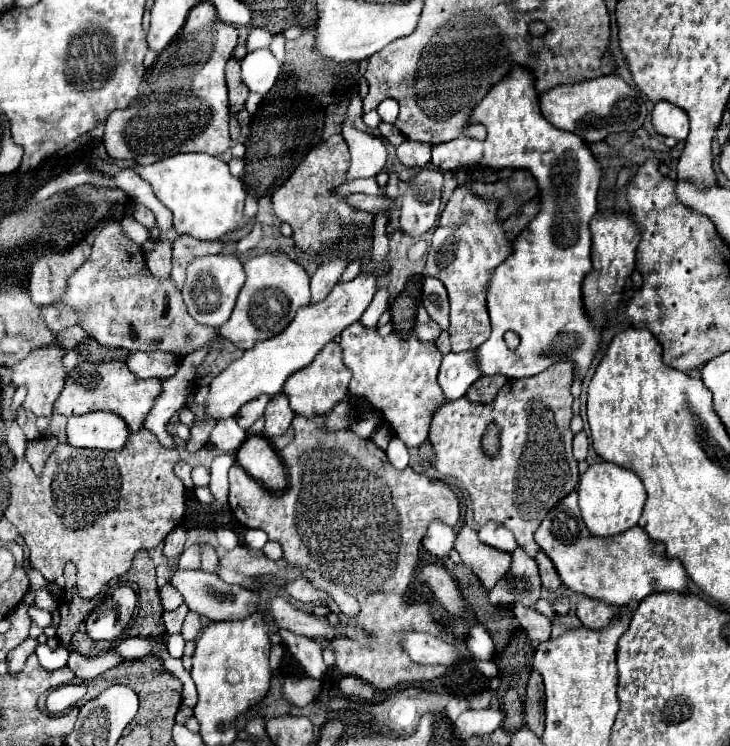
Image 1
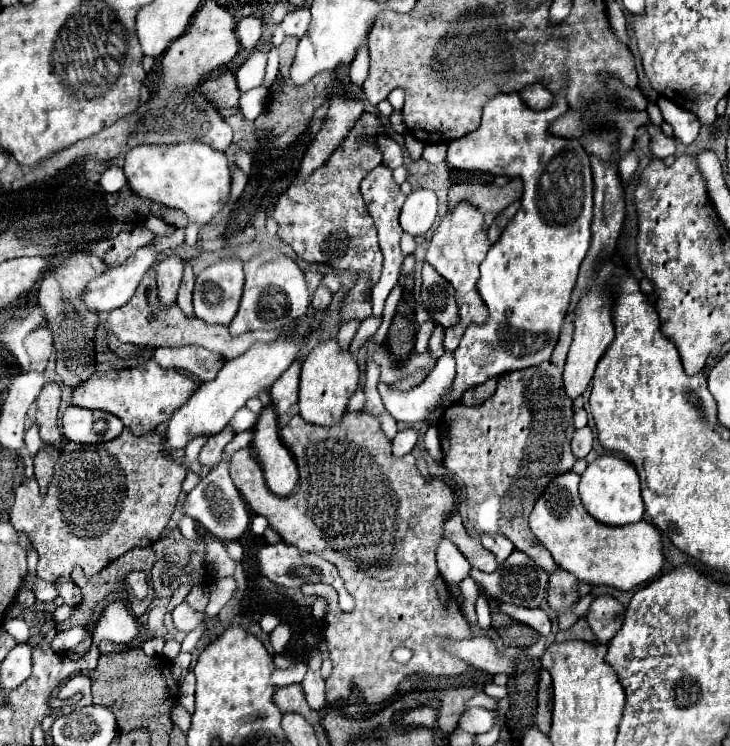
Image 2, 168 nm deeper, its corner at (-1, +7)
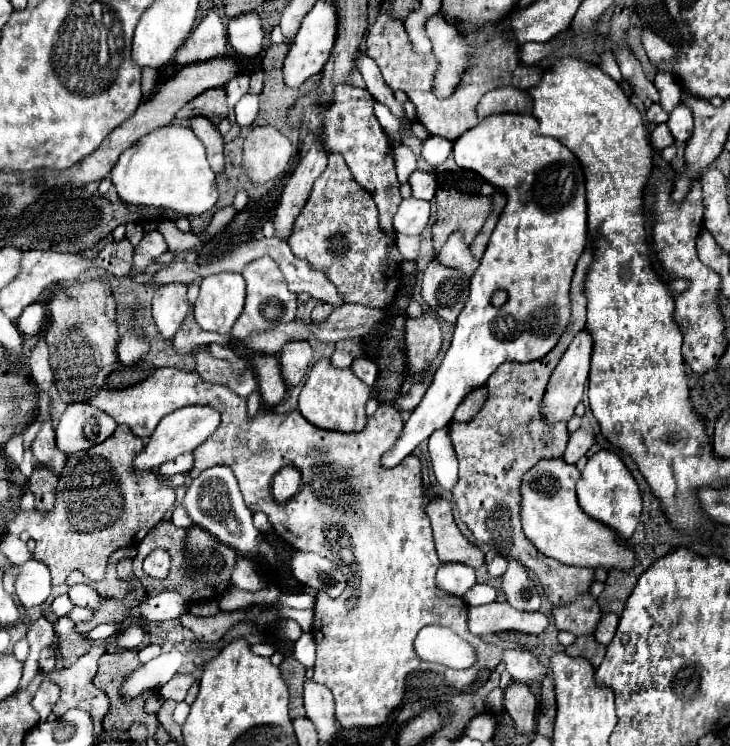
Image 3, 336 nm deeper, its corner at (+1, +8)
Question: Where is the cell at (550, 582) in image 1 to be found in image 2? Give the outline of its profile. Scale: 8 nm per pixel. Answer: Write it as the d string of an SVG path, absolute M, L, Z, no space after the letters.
M554 569L548 581L548 603L556 613L570 609L578 601L578 581L564 569Z

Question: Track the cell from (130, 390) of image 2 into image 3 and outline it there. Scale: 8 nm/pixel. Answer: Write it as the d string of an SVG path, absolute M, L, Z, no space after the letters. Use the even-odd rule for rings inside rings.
M158 368L152 376L148 376L144 382L124 388L124 390L100 390L98 396L90 400L92 406L100 408L108 416L112 416L118 424L130 426L130 430L136 436L150 436L158 422L182 408L182 406L212 406L216 412L220 412L220 426L218 432L212 434L204 444L196 448L196 462L192 470L188 472L190 478L200 476L206 468L214 464L228 464L240 484L240 492L244 496L246 506L252 512L262 510L274 530L296 550L316 552L320 556L326 556L334 560L344 574L348 576L348 588L338 596L330 598L326 592L316 594L316 608L314 608L314 624L312 634L318 646L316 652L316 668L312 680L318 684L324 684L332 690L336 700L336 716L344 730L350 728L376 728L388 722L394 708L402 704L404 690L406 690L406 676L416 670L434 670L444 676L444 684L456 690L468 688L480 670L490 668L494 670L500 660L504 648L496 644L486 644L480 640L480 636L474 636L468 632L466 616L468 616L468 604L456 596L446 596L436 588L436 570L440 566L434 540L432 540L432 528L430 520L426 520L426 498L422 494L422 482L420 482L420 462L416 458L406 458L402 464L398 464L392 470L384 470L378 466L378 458L390 448L400 432L402 432L402 418L400 412L392 404L380 404L374 418L368 418L368 424L362 432L354 434L342 434L332 430L316 428L314 424L306 422L306 418L298 412L286 412L276 414L270 408L264 410L264 406L256 412L254 418L248 418L246 400L238 394L230 392L230 388L220 384L210 384L200 378L198 372L184 372L176 368ZM284 466L294 466L302 474L302 486L300 492L286 502L286 506L280 506L270 492L270 476L278 472ZM428 624L440 624L452 628L458 636L468 640L476 652L478 662L468 670L452 670L448 666L430 664L418 658L414 650L414 638L420 628Z

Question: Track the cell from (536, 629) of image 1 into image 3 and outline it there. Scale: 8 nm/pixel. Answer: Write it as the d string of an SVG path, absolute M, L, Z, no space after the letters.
M492 602L470 608L468 628L472 634L498 634L498 632L544 632L548 618L540 612L522 612L512 608L508 602Z

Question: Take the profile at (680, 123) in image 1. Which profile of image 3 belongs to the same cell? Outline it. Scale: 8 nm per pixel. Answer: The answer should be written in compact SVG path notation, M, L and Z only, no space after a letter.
M680 104L676 110L670 112L670 120L668 120L668 128L674 136L674 140L678 142L688 142L694 130L694 118L692 112L688 110L688 106Z

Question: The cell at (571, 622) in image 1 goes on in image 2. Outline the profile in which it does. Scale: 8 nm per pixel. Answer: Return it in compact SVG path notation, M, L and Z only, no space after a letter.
M580 617L568 631L558 631L556 641L566 641L566 639L584 639L584 641L596 641L592 629L588 627L586 619Z

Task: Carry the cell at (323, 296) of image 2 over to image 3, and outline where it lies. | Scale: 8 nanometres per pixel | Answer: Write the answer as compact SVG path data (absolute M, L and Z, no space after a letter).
M318 304L318 306L312 310L312 322L314 322L314 324L322 324L322 322L330 316L332 310L334 310L334 308L330 308L328 304Z

